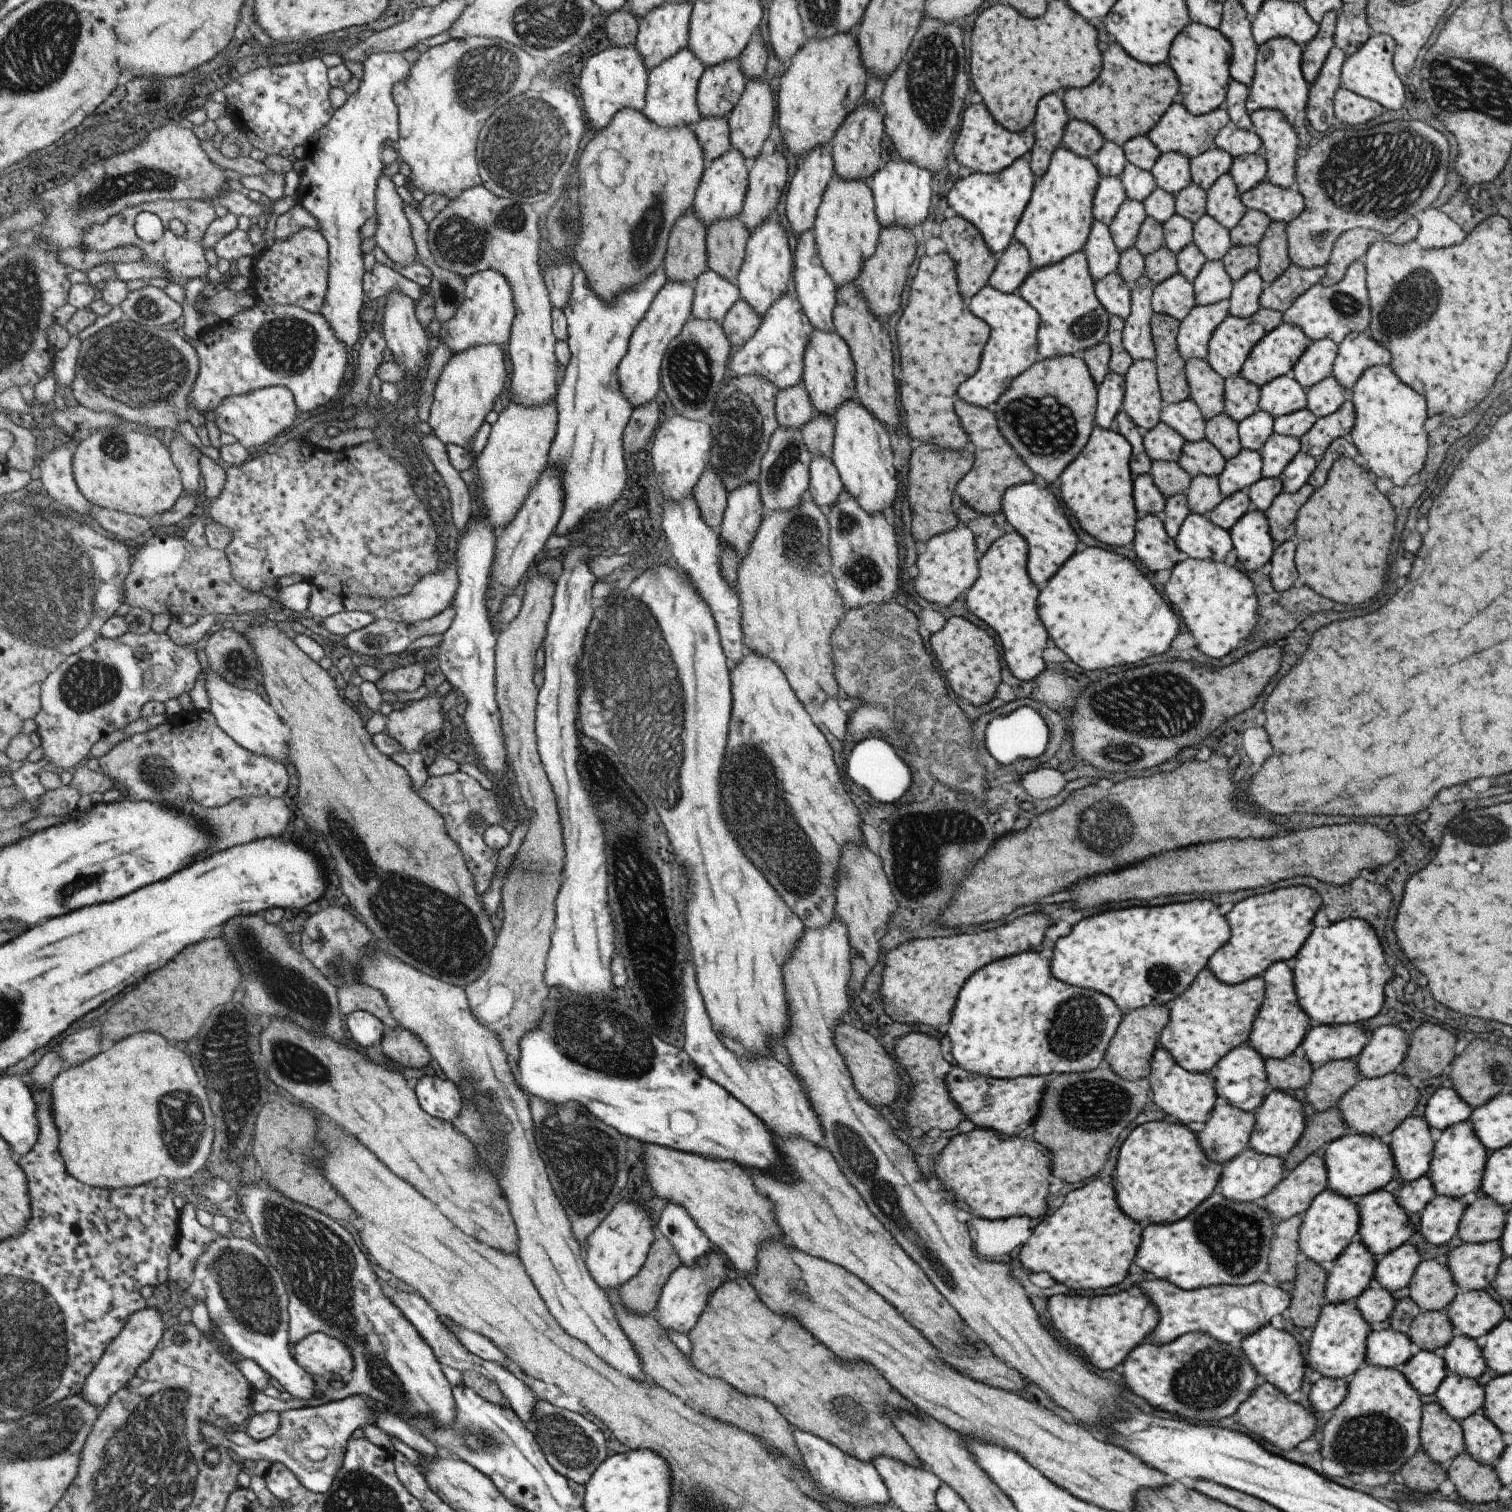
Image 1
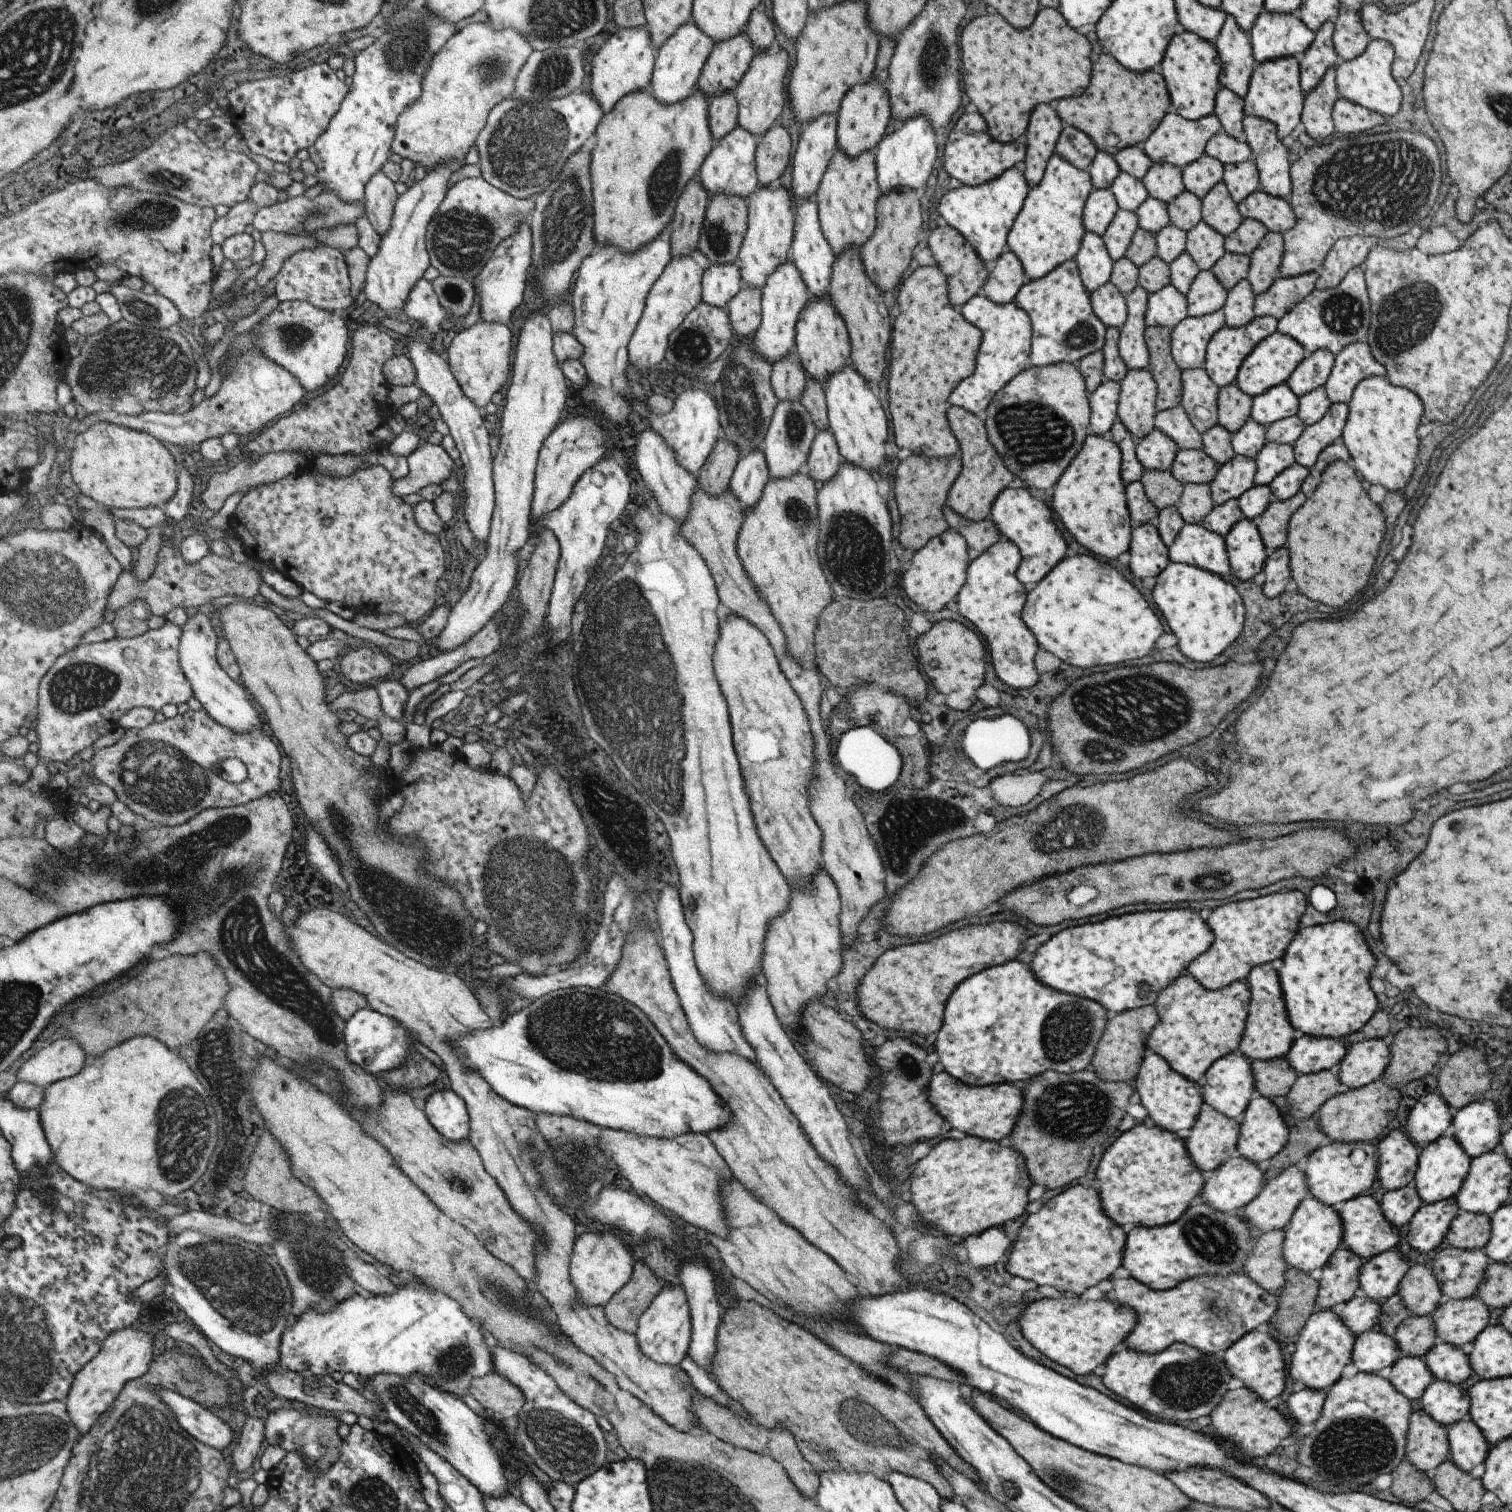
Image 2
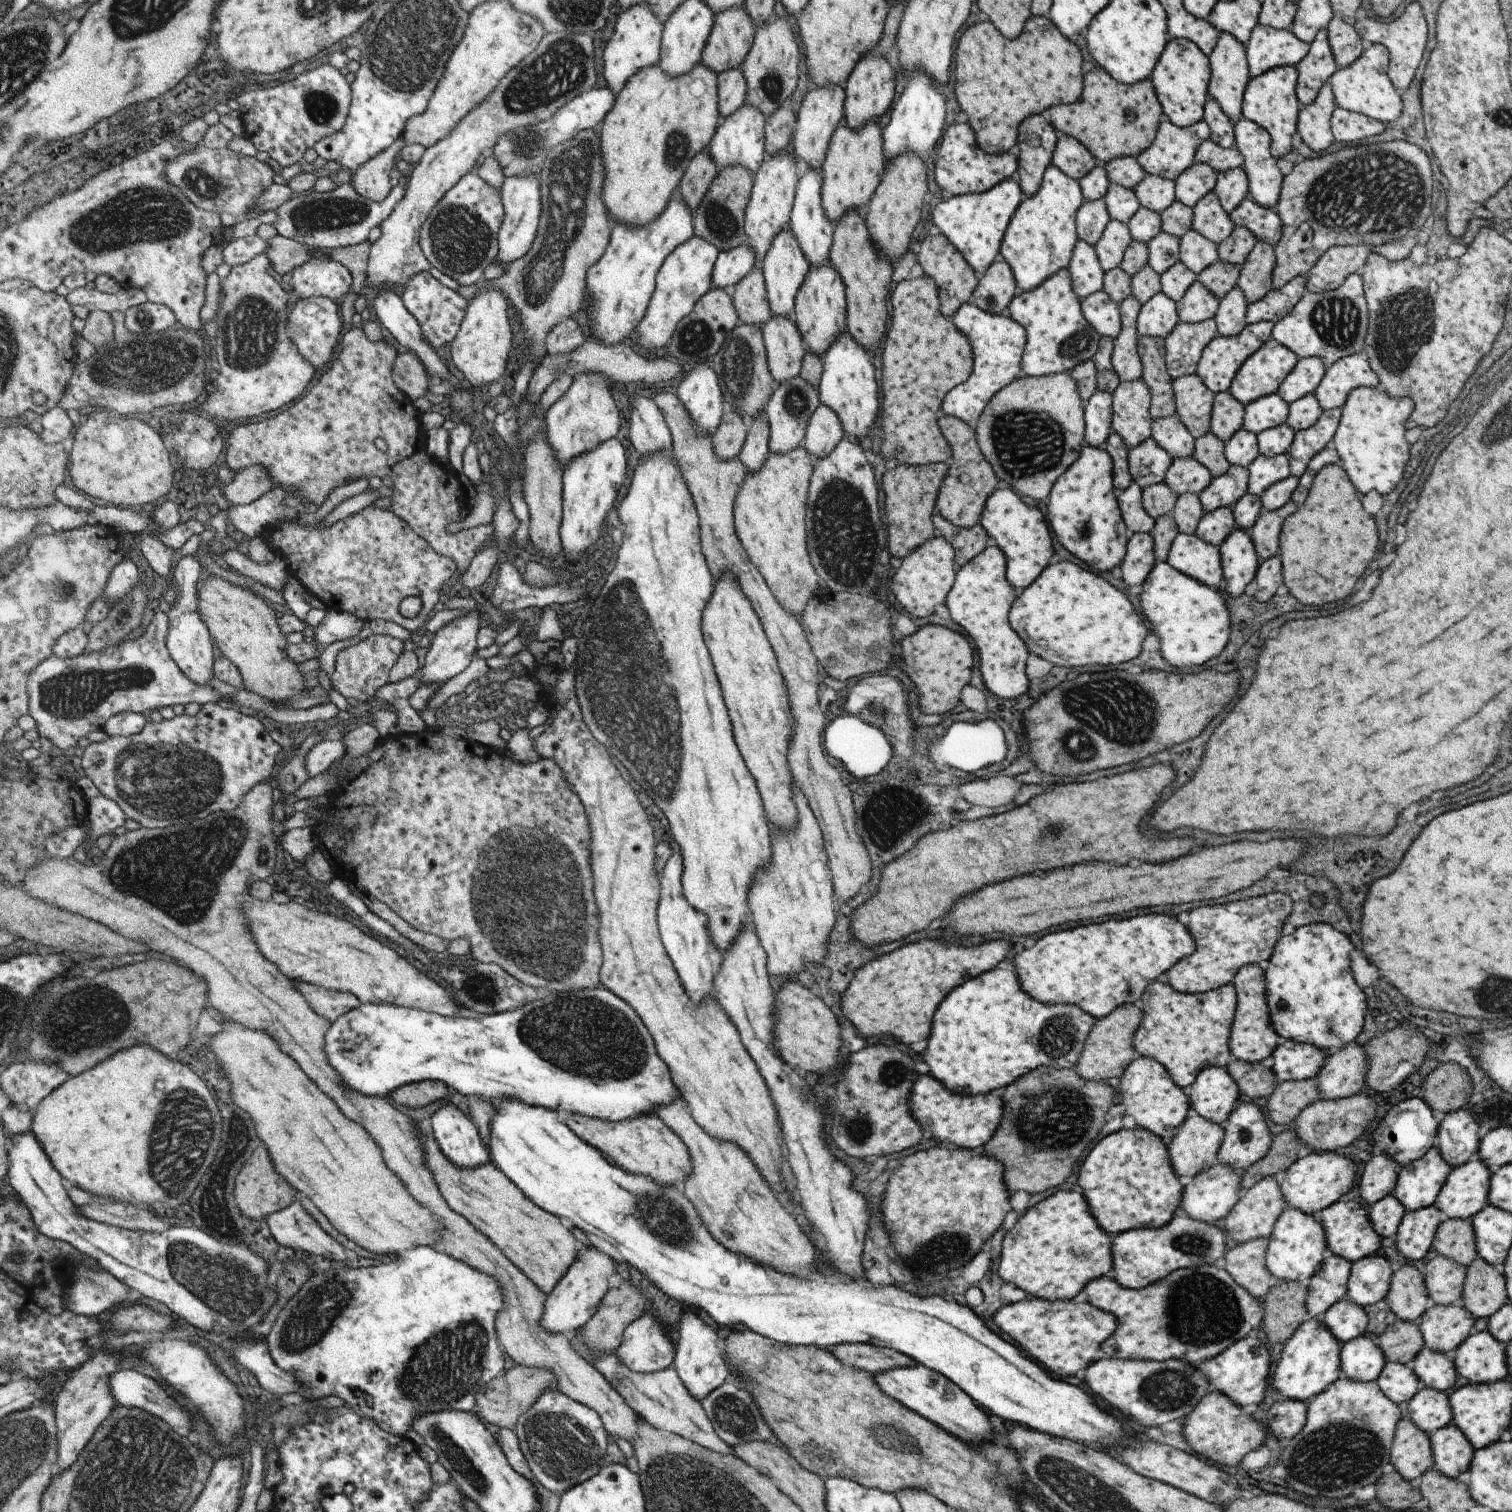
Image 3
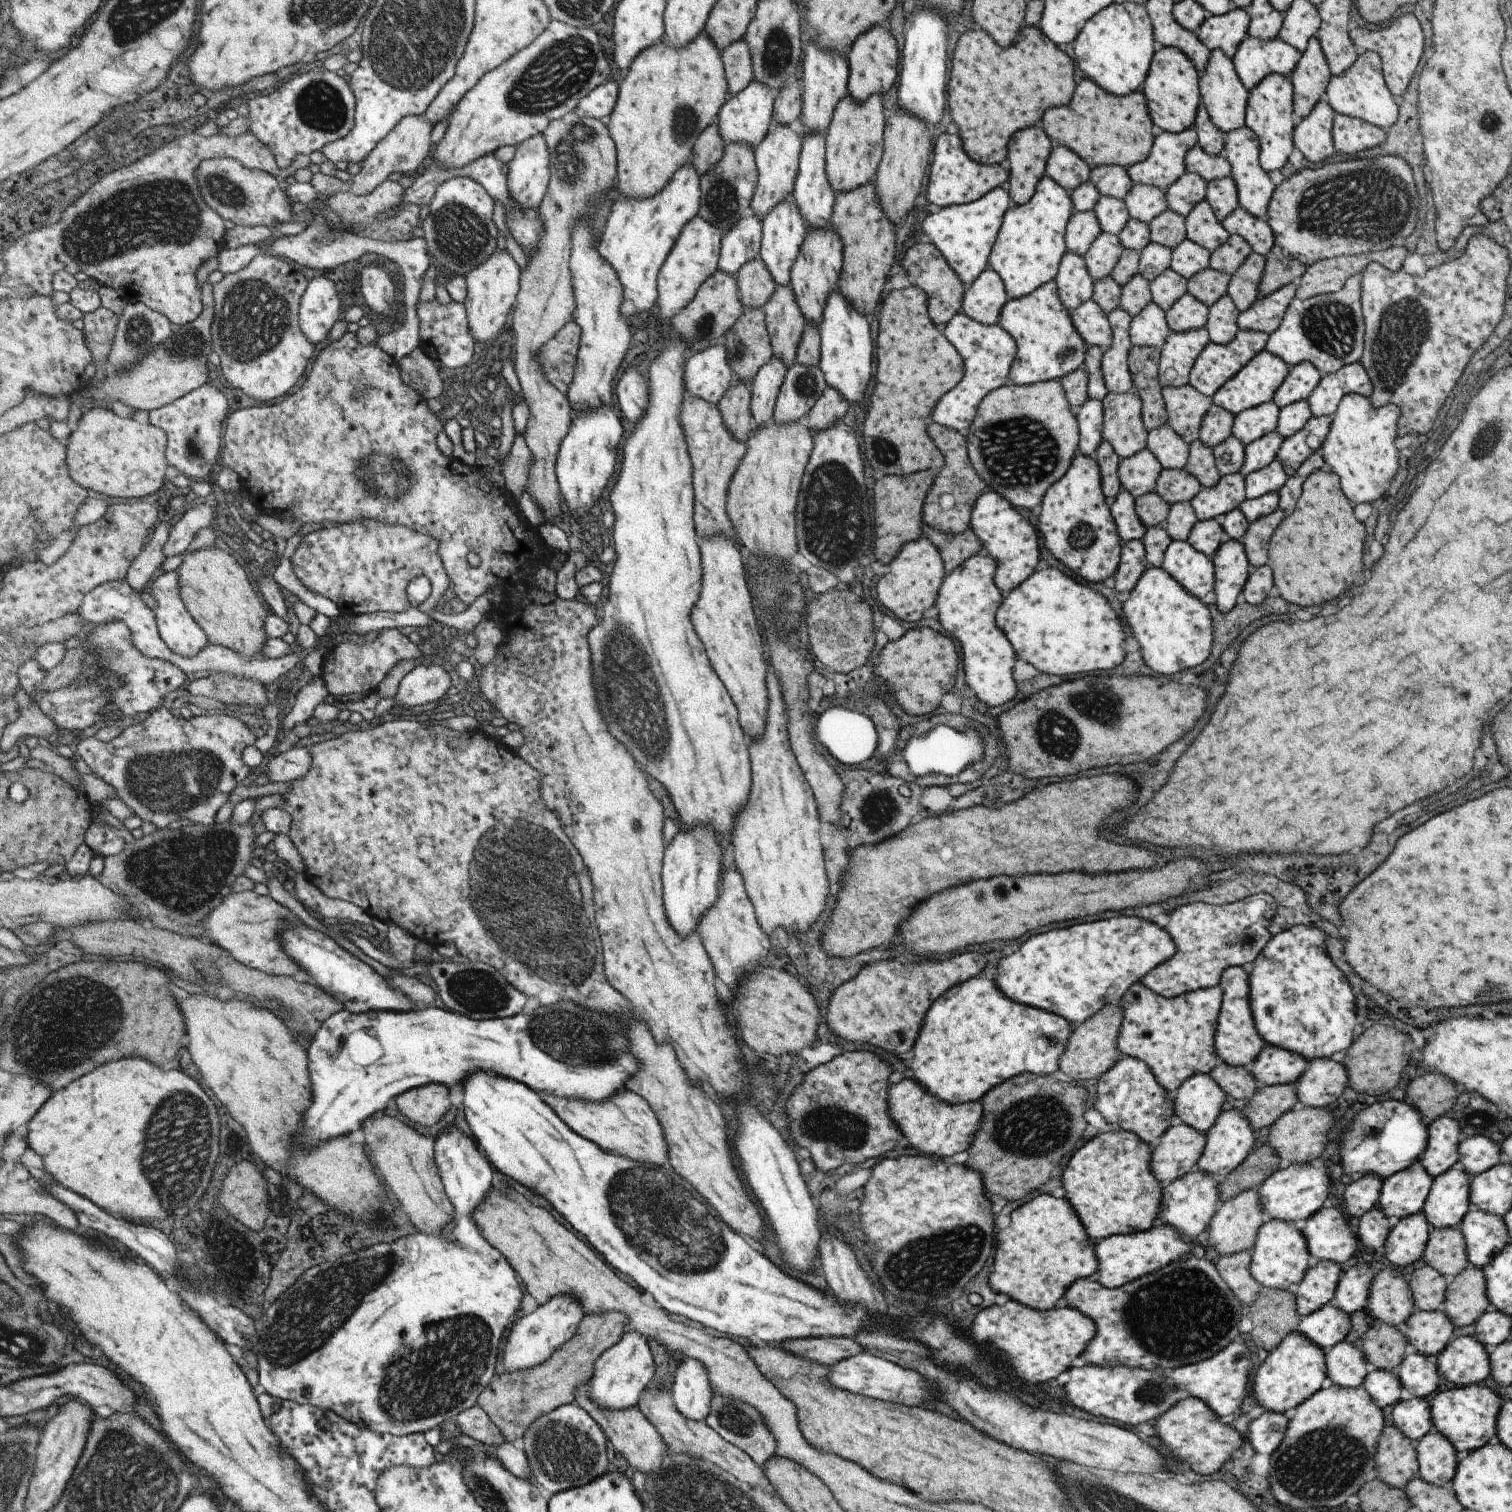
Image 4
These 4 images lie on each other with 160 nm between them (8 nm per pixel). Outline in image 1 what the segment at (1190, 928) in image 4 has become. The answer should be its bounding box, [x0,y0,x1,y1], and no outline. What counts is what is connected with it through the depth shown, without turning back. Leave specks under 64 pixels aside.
[1205,885,1322,985]

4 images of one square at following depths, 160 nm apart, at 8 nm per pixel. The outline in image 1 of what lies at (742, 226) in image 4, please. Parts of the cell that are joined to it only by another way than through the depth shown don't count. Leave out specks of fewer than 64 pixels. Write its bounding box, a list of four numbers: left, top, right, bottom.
[693,267,739,323]

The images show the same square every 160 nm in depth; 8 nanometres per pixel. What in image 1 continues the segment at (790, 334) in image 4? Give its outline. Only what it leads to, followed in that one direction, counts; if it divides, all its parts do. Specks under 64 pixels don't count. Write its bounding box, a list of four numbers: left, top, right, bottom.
[774,384,814,430]

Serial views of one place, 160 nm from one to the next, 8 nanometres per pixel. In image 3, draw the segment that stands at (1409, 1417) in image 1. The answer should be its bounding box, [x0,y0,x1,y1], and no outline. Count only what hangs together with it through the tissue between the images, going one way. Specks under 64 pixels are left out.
[1277,1379,1401,1510]

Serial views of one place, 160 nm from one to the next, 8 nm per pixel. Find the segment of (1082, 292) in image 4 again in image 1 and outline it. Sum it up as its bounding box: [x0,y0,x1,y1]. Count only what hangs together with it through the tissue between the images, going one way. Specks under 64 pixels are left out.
[1082,220,1119,280]

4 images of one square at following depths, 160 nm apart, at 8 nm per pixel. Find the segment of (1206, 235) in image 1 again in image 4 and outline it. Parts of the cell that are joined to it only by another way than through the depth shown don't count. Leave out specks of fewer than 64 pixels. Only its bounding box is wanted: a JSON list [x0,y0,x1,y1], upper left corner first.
[1169,238,1210,280]

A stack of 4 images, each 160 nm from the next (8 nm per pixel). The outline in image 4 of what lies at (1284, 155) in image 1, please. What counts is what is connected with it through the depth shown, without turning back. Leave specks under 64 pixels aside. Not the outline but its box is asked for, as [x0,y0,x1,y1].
[1222,125,1275,218]

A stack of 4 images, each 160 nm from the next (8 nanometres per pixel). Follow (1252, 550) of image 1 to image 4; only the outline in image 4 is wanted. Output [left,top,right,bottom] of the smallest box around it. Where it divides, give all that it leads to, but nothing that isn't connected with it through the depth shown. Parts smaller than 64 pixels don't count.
[1211,539,1251,613]

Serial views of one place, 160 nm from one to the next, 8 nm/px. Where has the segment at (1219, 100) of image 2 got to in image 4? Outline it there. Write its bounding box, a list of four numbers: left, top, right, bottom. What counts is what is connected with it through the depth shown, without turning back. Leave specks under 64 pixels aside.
[1192,103,1224,155]

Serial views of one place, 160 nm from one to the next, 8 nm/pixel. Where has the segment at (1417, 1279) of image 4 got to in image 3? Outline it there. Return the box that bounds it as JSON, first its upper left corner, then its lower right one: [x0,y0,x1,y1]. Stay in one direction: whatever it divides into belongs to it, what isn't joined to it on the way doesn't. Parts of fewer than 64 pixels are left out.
[1424,1256,1466,1305]

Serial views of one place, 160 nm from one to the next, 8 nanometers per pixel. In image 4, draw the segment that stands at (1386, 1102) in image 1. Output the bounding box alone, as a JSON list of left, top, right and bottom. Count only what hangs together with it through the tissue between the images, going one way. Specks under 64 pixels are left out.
[1262,1107,1333,1165]

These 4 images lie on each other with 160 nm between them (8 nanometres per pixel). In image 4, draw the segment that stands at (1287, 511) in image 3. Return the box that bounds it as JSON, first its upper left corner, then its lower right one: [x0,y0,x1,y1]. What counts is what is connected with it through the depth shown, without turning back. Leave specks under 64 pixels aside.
[1240,508,1285,568]

